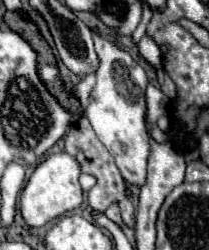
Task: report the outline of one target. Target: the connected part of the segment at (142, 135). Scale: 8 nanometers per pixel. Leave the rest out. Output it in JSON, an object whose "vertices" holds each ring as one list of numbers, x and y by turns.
{"vertices":[[95,30,93,36,95,50,99,56,99,68,95,72,97,84,91,92,91,102,85,108,85,116,89,118,97,138,105,144,105,148,115,158,115,164,125,178,125,182,141,186,145,182,147,158,149,158,149,134,145,128,145,88,147,74,133,56]]}

